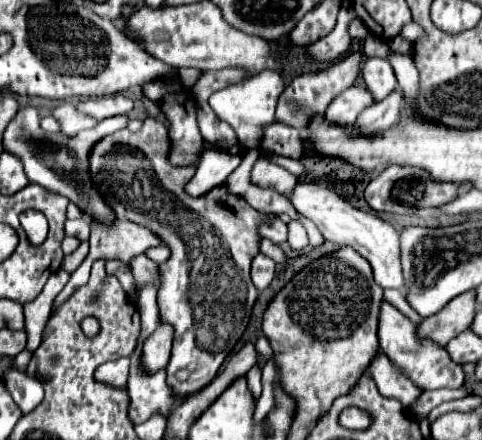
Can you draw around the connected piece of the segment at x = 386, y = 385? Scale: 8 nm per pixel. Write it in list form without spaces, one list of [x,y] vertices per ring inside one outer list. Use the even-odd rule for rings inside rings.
[[[381,350],[371,360],[369,372],[379,386],[379,392],[387,394],[389,398],[399,398],[399,402],[403,402],[405,408],[415,404],[419,400],[419,396],[423,394],[423,390],[417,388],[405,374],[401,374],[401,376],[397,374],[399,372],[397,366],[391,366],[391,360]]]

